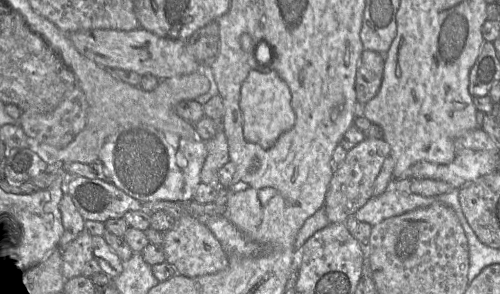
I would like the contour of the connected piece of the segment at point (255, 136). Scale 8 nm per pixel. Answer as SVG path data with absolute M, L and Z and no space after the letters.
M251 70L240 90L239 106L243 115L243 135L248 142L264 149L271 148L278 138L295 124L291 92L286 82L274 71Z

